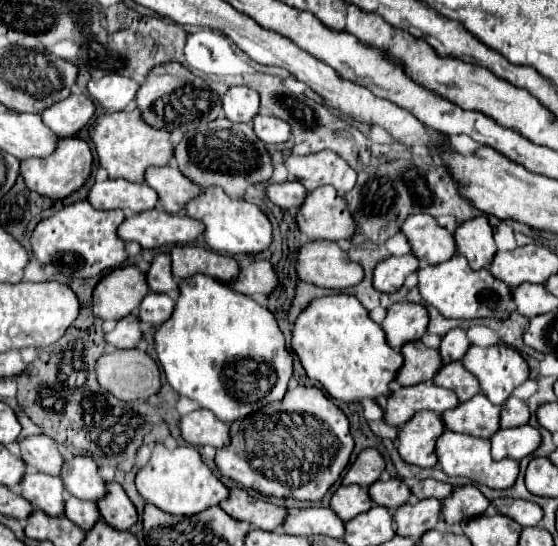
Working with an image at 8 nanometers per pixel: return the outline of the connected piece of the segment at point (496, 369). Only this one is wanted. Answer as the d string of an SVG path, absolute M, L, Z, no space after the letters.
M470 346L462 364L480 380L482 392L496 406L502 406L514 388L530 376L528 362L510 346Z

